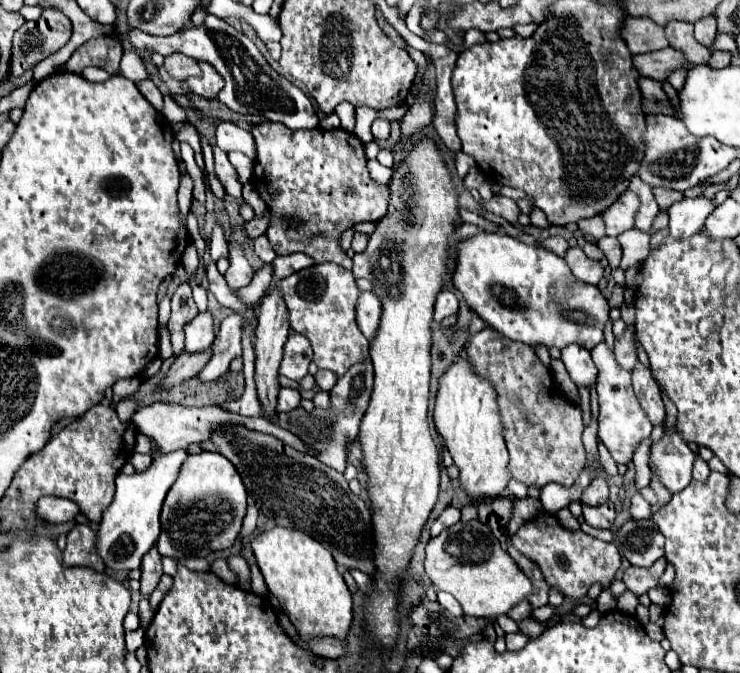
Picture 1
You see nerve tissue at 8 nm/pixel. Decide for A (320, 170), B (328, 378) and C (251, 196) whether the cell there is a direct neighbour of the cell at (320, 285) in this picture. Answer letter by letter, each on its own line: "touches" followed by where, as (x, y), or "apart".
A: touches (329, 261)
B: touches (330, 370)
C: apart

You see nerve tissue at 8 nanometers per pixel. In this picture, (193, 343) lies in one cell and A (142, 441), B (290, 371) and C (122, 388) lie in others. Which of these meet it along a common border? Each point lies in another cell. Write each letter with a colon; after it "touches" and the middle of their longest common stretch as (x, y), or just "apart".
A: apart
B: apart
C: apart

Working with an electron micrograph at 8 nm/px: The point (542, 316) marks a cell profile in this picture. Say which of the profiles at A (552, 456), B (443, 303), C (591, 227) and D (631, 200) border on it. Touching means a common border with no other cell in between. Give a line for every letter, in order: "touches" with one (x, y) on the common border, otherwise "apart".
A: touches (508, 338)
B: touches (456, 292)
C: apart
D: apart

